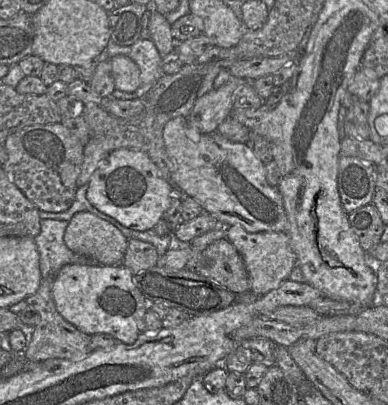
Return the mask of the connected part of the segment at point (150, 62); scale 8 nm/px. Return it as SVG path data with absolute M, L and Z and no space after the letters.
M138 39L130 46L119 46L112 41L94 59L96 63L111 60L116 55L124 55L132 59L140 69L140 87L136 91L145 94L164 75L165 60L159 54L151 39Z

